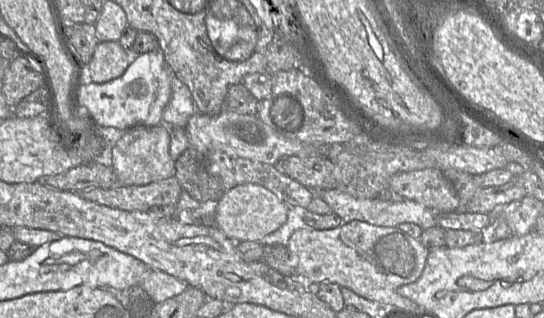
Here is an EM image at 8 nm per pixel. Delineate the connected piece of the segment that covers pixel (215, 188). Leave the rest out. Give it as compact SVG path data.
M188 147L175 161L174 177L183 190L200 203L218 202L225 193L220 180L210 173L203 154Z

